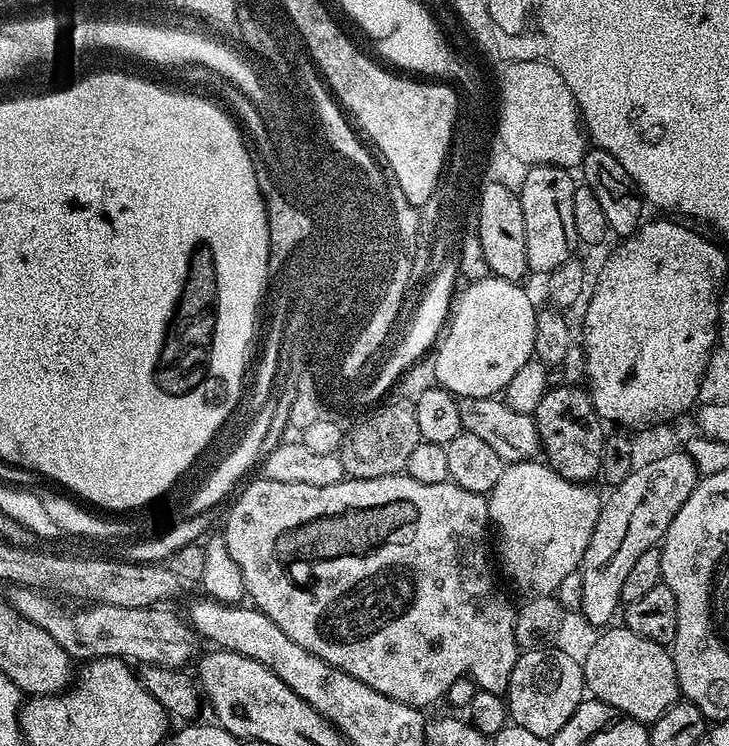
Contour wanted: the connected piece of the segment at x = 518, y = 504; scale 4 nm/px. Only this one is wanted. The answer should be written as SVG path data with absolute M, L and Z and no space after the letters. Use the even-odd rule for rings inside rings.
M530 459L509 463L487 497L488 519L494 529L495 543L496 540L500 543L500 564L505 574L522 591L528 592L524 594L529 597L555 594L566 576L577 571L584 561L590 534L594 534L594 526L598 522L602 496L592 486L570 482L547 463Z

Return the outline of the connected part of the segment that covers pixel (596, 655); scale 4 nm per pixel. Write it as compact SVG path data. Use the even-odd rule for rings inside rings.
M609 626L603 629L583 666L585 689L595 699L634 718L639 724L651 726L681 699L671 651L663 644L642 638L642 634L634 634L629 628Z

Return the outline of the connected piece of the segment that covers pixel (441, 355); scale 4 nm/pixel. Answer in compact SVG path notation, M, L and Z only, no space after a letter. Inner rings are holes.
M489 275L484 280L473 280L467 287L464 293L460 292L455 297L446 331L435 349L436 361L432 364L433 370L436 371L435 383L457 398L495 397L503 393L510 378L514 378L514 374L518 374L518 370L522 370L522 366L526 366L526 362L533 359L536 351L534 330L538 308L537 305L532 305L531 298L520 289L519 283L501 280L499 276Z

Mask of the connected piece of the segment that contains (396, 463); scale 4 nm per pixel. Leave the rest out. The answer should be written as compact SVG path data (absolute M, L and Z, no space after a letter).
M411 399L392 400L389 404L386 403L381 403L373 416L368 416L361 424L354 425L352 433L349 431L343 437L338 455L344 467L345 477L353 480L369 480L383 476L399 476L404 472L414 446L420 444L415 403Z

